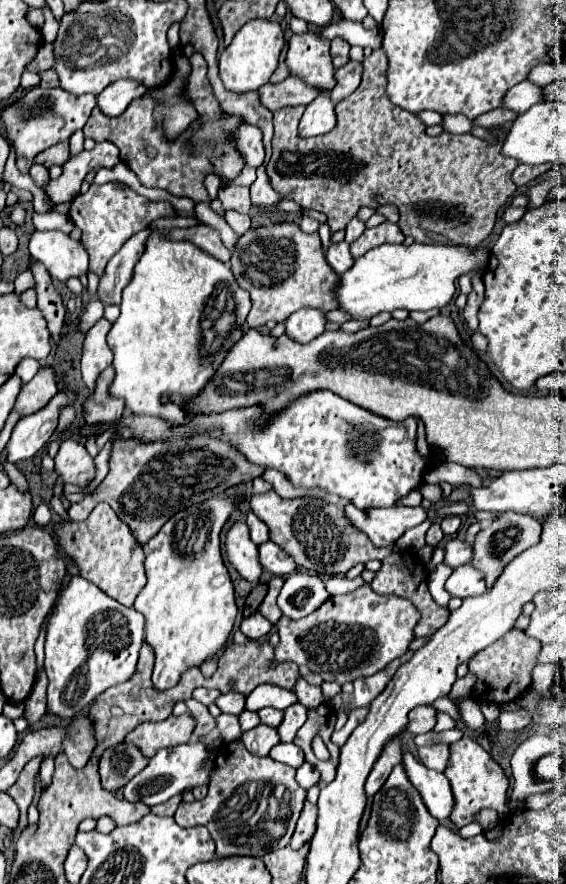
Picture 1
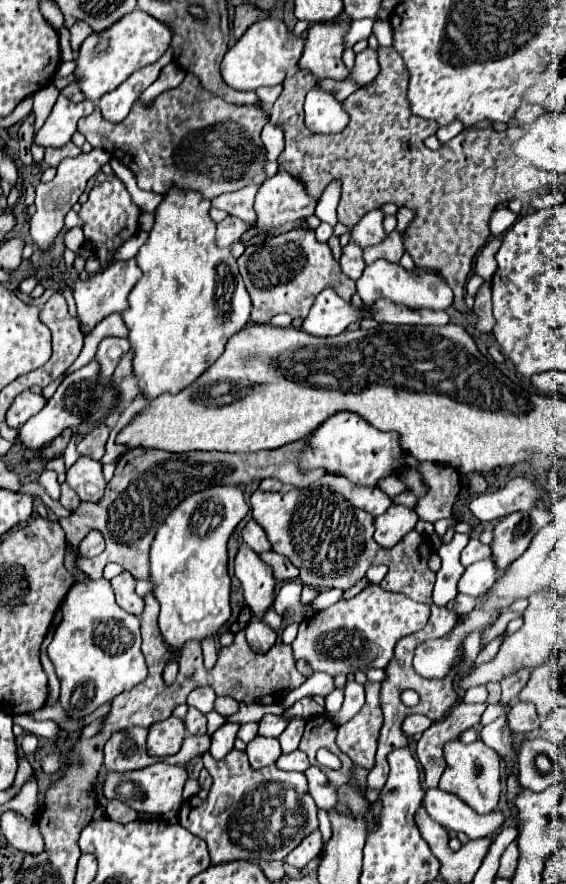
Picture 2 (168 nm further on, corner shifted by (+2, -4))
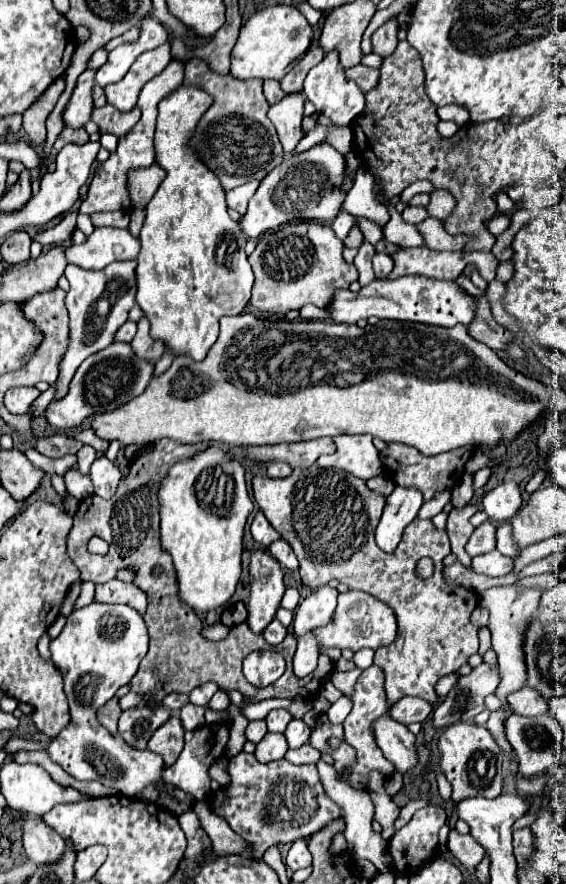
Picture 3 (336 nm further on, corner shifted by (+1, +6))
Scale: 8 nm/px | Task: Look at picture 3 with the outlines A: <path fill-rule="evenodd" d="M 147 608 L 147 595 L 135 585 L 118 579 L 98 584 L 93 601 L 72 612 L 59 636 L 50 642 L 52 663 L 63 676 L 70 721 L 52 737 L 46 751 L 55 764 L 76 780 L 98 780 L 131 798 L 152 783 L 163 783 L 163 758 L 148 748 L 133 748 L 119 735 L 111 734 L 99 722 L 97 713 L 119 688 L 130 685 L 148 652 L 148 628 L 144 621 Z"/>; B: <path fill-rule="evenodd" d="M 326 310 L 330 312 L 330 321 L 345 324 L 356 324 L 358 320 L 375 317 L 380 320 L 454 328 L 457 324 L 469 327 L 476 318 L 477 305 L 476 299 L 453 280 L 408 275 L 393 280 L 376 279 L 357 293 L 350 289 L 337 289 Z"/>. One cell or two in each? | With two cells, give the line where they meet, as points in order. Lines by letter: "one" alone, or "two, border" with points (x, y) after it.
A: two, border (93, 601), (123, 603), (133, 607), (143, 615)
B: one

